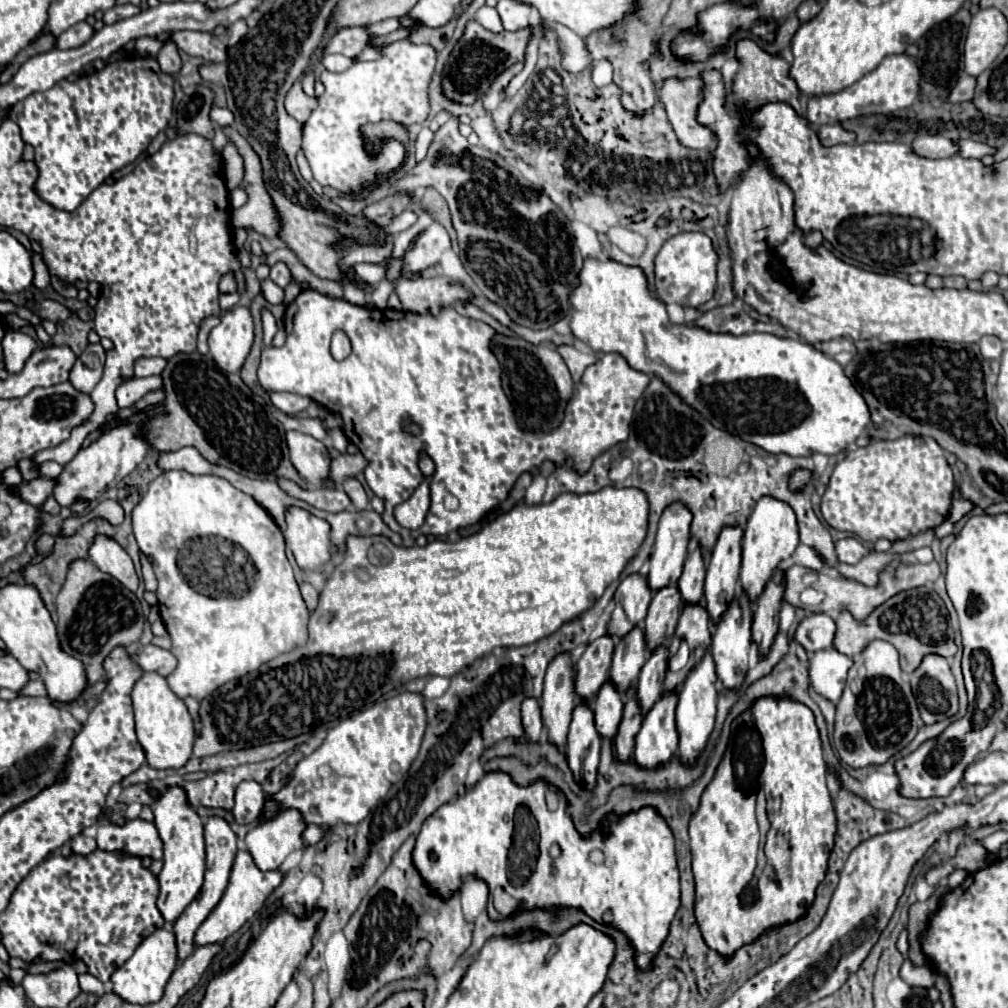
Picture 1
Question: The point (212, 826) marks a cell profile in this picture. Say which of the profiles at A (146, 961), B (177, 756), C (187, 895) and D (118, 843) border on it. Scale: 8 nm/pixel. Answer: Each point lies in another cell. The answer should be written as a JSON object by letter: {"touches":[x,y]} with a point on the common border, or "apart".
{"A":{"touches":[176,943]},"B":"apart","C":{"touches":[203,876]},"D":"apart"}

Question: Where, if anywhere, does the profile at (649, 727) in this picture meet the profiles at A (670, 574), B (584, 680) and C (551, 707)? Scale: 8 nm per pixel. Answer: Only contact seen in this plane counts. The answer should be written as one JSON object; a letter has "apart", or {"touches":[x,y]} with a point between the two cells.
{"A":"apart","B":"apart","C":"apart"}

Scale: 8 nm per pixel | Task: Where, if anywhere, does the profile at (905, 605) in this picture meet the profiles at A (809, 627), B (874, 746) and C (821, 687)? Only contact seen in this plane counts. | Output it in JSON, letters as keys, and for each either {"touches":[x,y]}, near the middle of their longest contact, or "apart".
{"A":{"touches":[835,630]},"B":{"touches":[881,640]},"C":{"touches":[842,652]}}

